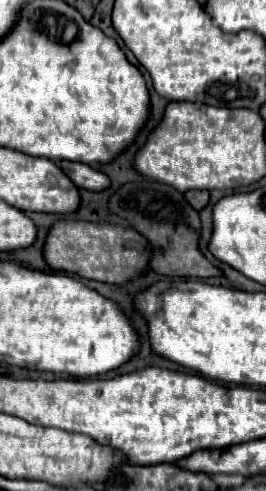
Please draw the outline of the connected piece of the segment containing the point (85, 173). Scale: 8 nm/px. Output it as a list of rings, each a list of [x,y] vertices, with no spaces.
[[[59,162],[59,166],[65,170],[65,174],[79,186],[85,190],[93,190],[93,192],[103,192],[111,186],[111,180],[107,178],[107,174],[103,174],[101,170],[89,166],[89,164],[81,164],[81,162]]]

